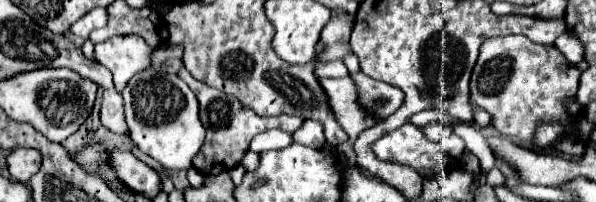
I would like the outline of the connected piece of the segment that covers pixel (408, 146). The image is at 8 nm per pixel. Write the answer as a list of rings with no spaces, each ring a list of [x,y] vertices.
[[[405,123],[373,143],[373,153],[381,161],[401,161],[411,169],[439,167],[441,147],[429,141],[413,123]]]

